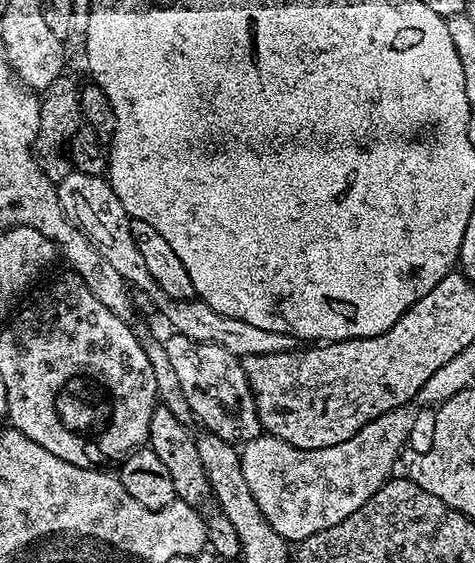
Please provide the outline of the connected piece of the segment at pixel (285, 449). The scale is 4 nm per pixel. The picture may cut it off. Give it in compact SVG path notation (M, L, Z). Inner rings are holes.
M412 405L396 407L382 413L382 417L358 429L354 437L326 449L303 451L270 434L259 435L252 444L254 460L248 463L248 484L254 501L258 501L258 509L262 509L274 533L289 541L299 541L322 529L330 529L330 525L338 525L338 521L346 521L354 509L362 509L393 474L392 466L408 434L416 427L414 408Z

